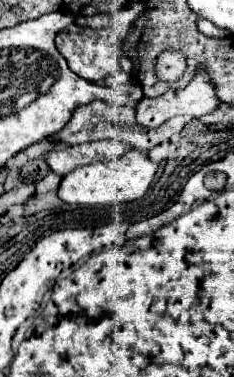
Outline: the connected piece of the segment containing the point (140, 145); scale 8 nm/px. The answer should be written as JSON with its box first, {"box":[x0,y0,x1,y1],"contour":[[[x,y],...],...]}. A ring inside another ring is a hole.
{"box":[48,99,186,151],"contour":[[[96,99],[94,103],[88,103],[88,105],[82,105],[74,111],[70,123],[50,135],[48,139],[54,141],[54,143],[62,143],[62,145],[80,145],[80,143],[90,143],[90,141],[100,141],[100,139],[116,139],[116,141],[122,141],[134,149],[140,149],[140,151],[150,151],[154,145],[160,145],[164,141],[168,141],[172,135],[180,133],[186,125],[186,119],[184,117],[172,117],[168,121],[164,121],[160,127],[156,129],[146,129],[146,127],[140,127],[136,123],[136,117],[134,117],[134,107],[132,105],[122,105],[122,107],[114,107],[106,101],[100,101]]]}

